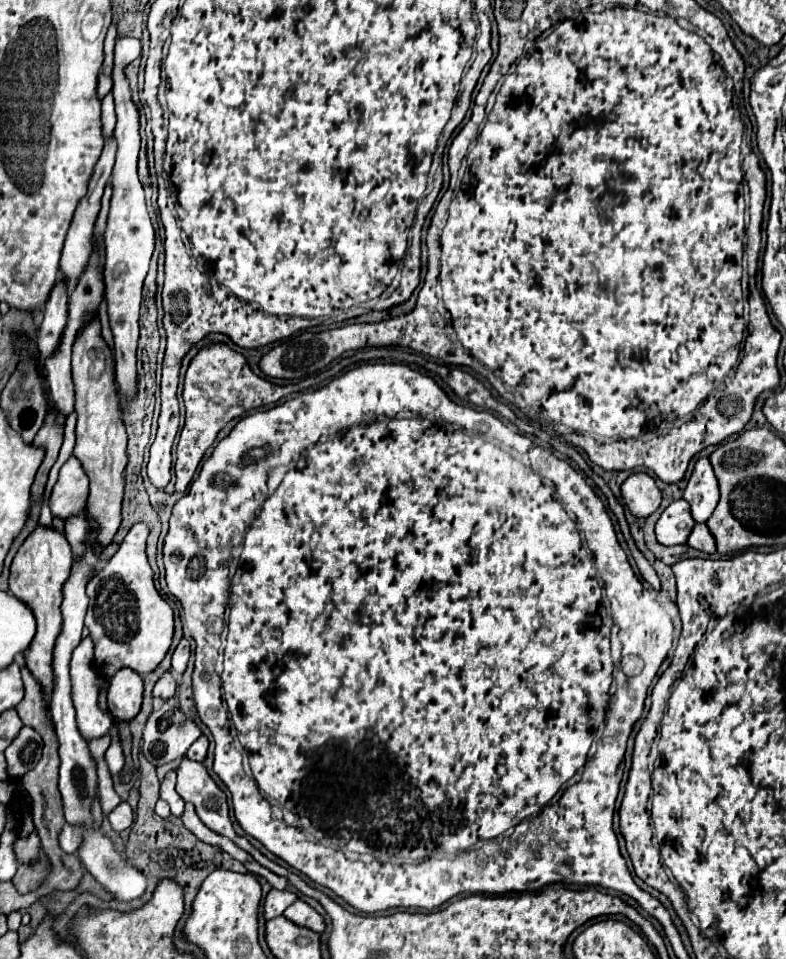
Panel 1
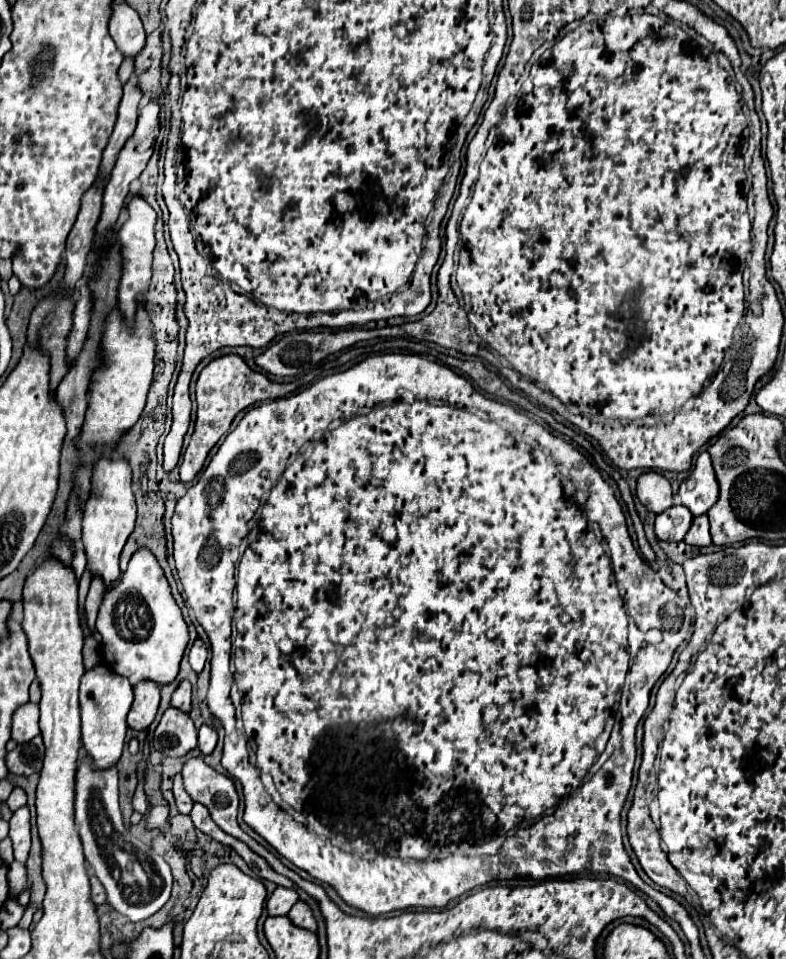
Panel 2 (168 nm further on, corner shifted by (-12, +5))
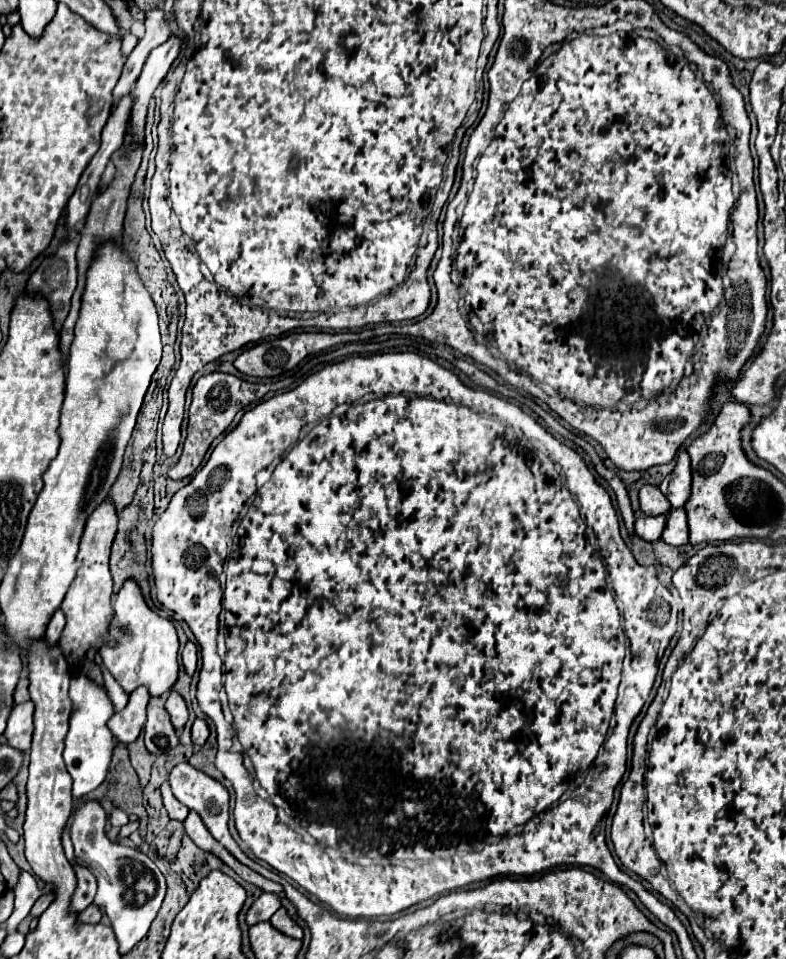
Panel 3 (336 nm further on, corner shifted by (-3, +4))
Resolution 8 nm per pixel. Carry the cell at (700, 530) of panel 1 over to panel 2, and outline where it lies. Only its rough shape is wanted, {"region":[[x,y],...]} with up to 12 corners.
{"region":[[708,515],[694,517],[684,541],[688,545],[708,547]]}

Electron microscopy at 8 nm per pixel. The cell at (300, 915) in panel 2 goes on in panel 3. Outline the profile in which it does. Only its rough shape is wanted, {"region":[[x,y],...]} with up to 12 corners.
{"region":[[279,908],[269,920],[281,934],[301,940],[301,928]]}

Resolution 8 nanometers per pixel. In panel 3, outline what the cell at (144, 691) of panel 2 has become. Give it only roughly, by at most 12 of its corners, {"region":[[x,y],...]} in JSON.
{"region":[[141,686],[113,714],[109,730],[131,744],[145,726],[149,692]]}

